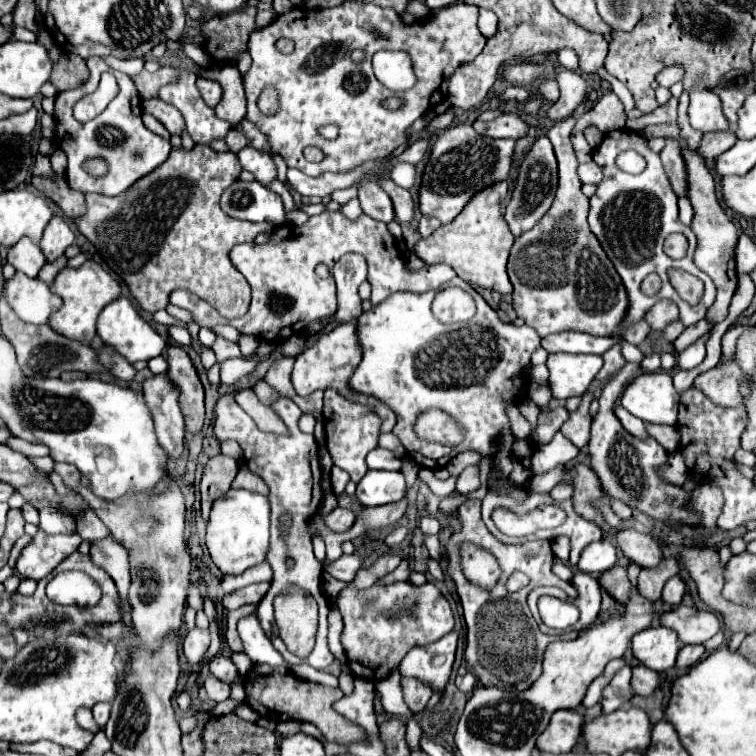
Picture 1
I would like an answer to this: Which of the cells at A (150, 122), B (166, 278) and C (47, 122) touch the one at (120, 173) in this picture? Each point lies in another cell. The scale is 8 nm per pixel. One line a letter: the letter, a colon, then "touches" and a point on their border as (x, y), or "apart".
A: touches (151, 130)
B: touches (132, 183)
C: touches (55, 126)

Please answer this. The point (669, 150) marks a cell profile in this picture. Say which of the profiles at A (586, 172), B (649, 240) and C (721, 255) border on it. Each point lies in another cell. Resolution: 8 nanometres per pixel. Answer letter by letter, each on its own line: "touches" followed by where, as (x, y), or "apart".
A: apart
B: touches (667, 176)
C: touches (687, 172)

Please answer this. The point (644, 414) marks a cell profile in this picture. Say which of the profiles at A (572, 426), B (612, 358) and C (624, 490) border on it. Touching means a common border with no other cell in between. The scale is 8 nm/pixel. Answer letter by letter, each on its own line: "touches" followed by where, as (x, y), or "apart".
A: apart
B: apart
C: touches (626, 385)

